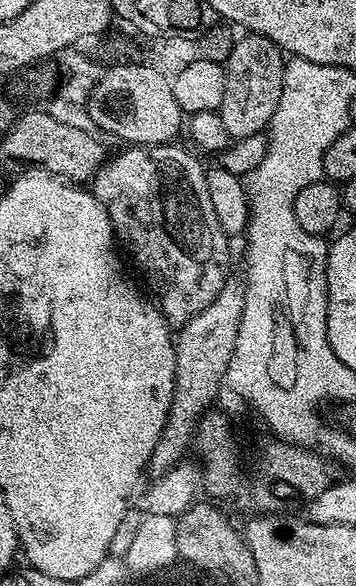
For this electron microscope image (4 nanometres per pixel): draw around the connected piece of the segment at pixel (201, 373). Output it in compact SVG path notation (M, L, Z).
M229 279L222 291L218 291L214 303L210 303L206 311L198 311L198 315L194 315L194 319L179 330L175 338L176 390L168 412L168 422L152 453L150 473L152 469L153 478L166 475L189 456L187 453L193 448L198 423L205 420L206 414L213 408L212 400L220 393L220 385L222 389L225 384L230 359L236 350L243 306L244 285L239 280Z

